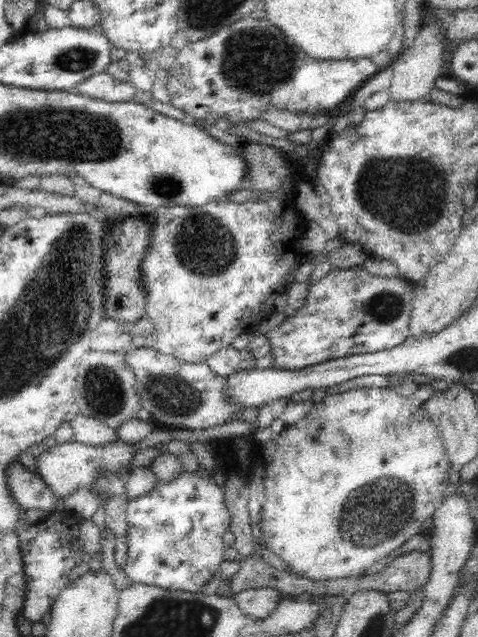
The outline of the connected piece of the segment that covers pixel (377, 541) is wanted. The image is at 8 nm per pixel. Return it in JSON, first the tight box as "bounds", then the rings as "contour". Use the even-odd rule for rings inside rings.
{"bounds":[260,386,450,580],"contour":[[[390,386],[366,387],[335,394],[328,393],[321,401],[313,404],[310,412],[304,418],[290,427],[285,427],[278,435],[279,440],[275,445],[276,451],[273,460],[270,464],[265,463],[265,501],[261,508],[260,520],[263,533],[261,540],[265,542],[265,546],[270,552],[274,552],[290,570],[294,570],[294,575],[310,580],[336,580],[336,578],[356,576],[421,532],[422,522],[428,516],[433,516],[433,512],[440,506],[446,486],[450,484],[446,443],[437,426],[426,413],[420,416],[421,410],[418,402],[398,394]]]}

